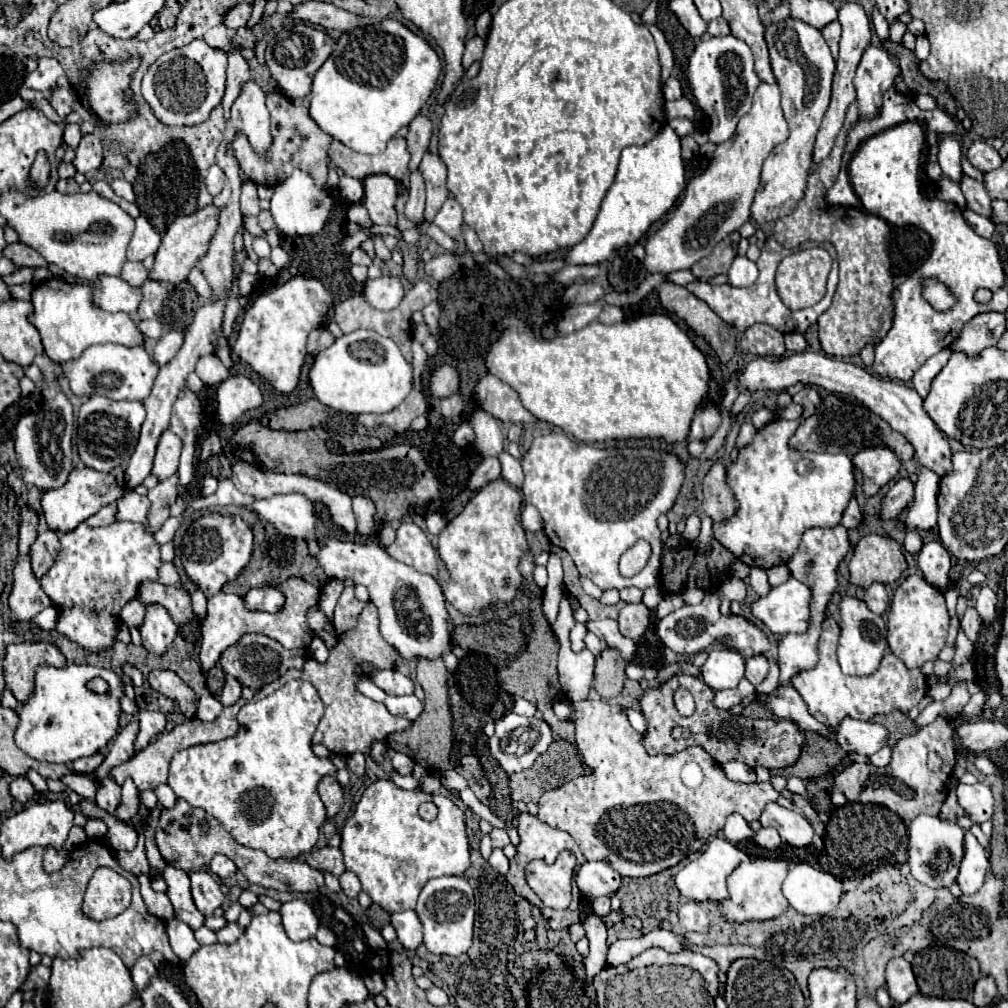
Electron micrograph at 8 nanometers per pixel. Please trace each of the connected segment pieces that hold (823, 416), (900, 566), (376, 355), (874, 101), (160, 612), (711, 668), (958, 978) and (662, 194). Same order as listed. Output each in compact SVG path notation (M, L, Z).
M822 392L822 404L816 408L816 412L812 416L808 416L800 424L796 434L790 438L790 446L792 446L792 450L844 452L848 456L854 456L856 452L860 452L864 448L888 446L888 450L892 450L900 458L900 462L906 462L914 456L912 444L902 434L896 434L896 430L892 430L888 426L888 422L884 422L880 416L872 414L872 410L868 410L868 406L864 406L852 398L842 398L840 394L832 394L832 392Z
M866 534L854 548L854 556L848 564L850 582L868 588L872 582L892 584L906 570L902 546L880 534Z
M354 330L350 334L336 338L330 348L316 354L308 378L312 384L314 396L332 410L348 412L348 414L364 414L364 412L384 414L394 410L408 396L412 388L412 366L404 360L398 346L390 338L380 336L374 330Z
M868 46L858 64L854 84L860 118L872 118L882 106L882 96L898 76L898 66L888 58L888 52Z
M156 602L144 604L144 610L146 610L144 622L140 626L142 646L148 652L164 654L166 648L172 644L172 640L178 632L178 626L174 624L168 610L164 610L164 606L156 606Z
M714 648L702 666L702 680L712 690L736 688L744 678L744 658L730 648Z
M928 946L928 950L916 952L912 960L912 970L922 994L934 994L946 998L970 1000L972 988L980 978L980 964L976 962L976 958L968 958L968 954L952 950L948 946Z
M666 124L644 146L626 146L620 156L616 180L602 200L600 214L590 234L568 252L566 262L598 264L610 256L610 250L626 244L634 244L640 236L646 234L650 224L654 224L674 206L684 186L686 186L686 172L682 162L680 136L670 124Z

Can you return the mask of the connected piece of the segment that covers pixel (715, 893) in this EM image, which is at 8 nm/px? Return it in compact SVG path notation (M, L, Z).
M714 836L706 850L692 862L688 862L678 874L676 874L676 886L678 890L690 898L690 900L698 900L698 902L704 902L704 900L714 900L714 902L720 902L724 898L728 898L728 890L726 890L726 876L738 866L741 862L745 861L748 854L739 849L734 844L730 844L728 840L720 838L720 836Z

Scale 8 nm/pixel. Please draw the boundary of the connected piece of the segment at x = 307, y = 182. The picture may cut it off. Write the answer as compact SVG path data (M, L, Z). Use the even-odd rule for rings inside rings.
M334 168L330 170L330 178L328 178L326 188L316 188L312 178L306 172L294 170L288 180L284 180L282 184L278 184L274 188L270 214L274 214L276 226L288 236L296 236L296 234L306 236L306 234L320 232L324 228L324 224L330 216L330 208L332 208L332 198L328 196L328 190L336 188L336 184L338 184L338 174L336 174Z

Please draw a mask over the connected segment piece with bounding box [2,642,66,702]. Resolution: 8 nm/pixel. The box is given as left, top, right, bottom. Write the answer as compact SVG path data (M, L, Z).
M22 642L8 644L2 670L6 686L18 702L26 702L34 688L34 672L40 664L64 666L66 658L54 642Z

